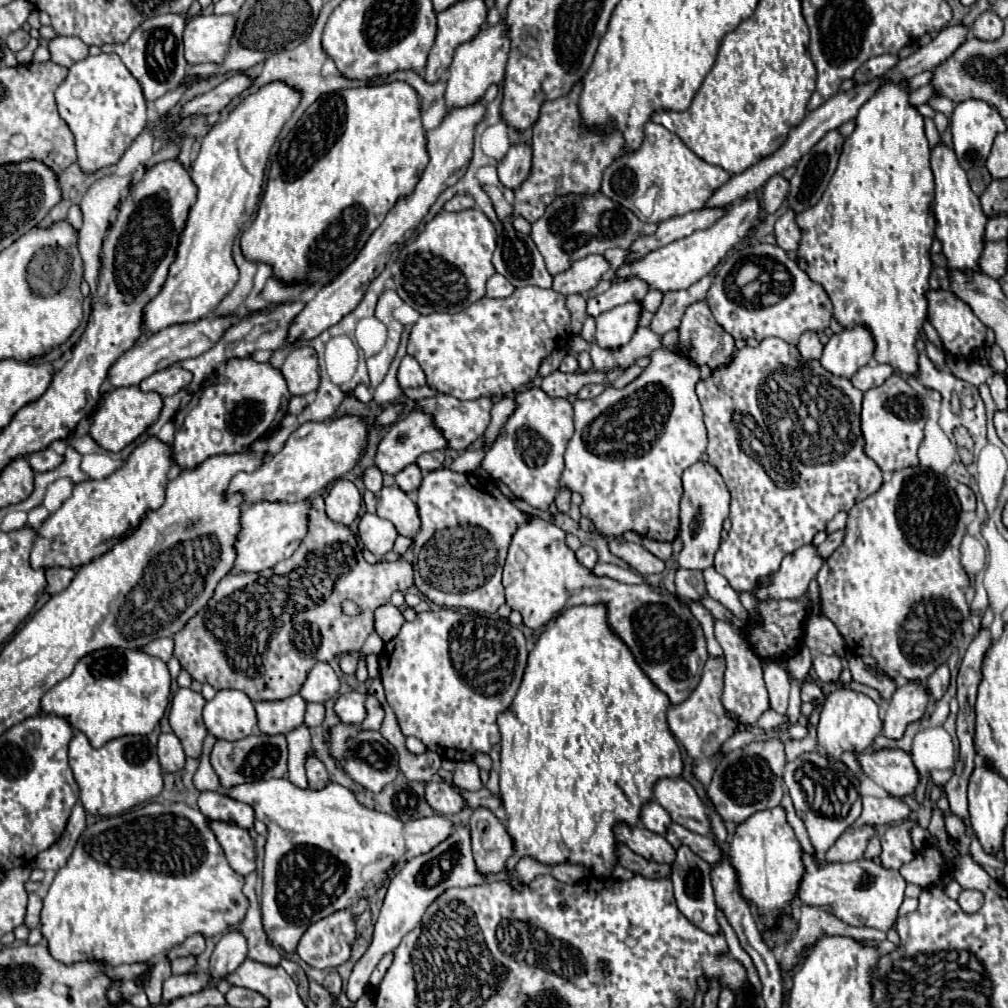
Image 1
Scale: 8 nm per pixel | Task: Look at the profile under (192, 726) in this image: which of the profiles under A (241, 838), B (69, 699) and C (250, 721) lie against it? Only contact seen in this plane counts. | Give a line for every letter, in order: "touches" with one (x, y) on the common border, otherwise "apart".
A: apart
B: touches (169, 705)
C: touches (202, 718)

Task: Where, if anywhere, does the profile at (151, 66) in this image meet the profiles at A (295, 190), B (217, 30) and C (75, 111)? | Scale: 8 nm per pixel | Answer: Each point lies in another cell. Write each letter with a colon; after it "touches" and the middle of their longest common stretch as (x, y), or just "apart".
A: apart
B: touches (183, 46)
C: touches (130, 74)

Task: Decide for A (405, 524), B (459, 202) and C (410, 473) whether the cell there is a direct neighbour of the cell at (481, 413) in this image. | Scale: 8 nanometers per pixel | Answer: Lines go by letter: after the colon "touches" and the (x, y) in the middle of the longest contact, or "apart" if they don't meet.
A: apart
B: apart
C: apart

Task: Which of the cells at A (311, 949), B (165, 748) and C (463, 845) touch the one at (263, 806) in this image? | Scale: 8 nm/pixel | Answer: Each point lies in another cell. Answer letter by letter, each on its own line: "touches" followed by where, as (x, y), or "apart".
A: touches (315, 922)
B: apart
C: touches (440, 843)

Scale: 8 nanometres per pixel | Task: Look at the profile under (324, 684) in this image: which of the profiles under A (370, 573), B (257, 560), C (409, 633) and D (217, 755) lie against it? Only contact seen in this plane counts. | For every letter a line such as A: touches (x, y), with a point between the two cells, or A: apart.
A: touches (310, 669)
B: apart
C: apart
D: apart

